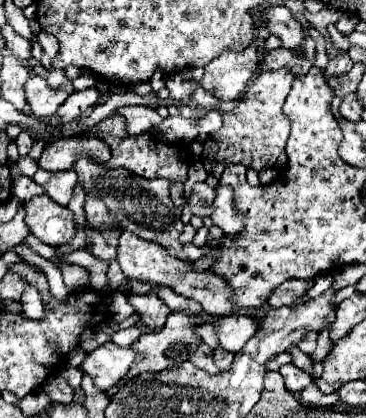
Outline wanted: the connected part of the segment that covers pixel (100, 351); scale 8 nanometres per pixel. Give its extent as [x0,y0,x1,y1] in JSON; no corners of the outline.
[81,342,135,390]

